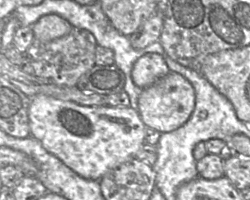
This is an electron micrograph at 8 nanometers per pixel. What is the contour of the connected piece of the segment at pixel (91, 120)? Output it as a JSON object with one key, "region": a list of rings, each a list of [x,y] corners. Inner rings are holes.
{"region":[[[38,94],[30,98],[29,125],[31,135],[38,139],[48,152],[58,157],[64,164],[85,179],[99,181],[109,171],[126,161],[136,158],[136,153],[145,143],[146,126],[138,111],[130,106],[83,106],[44,94]]]}

